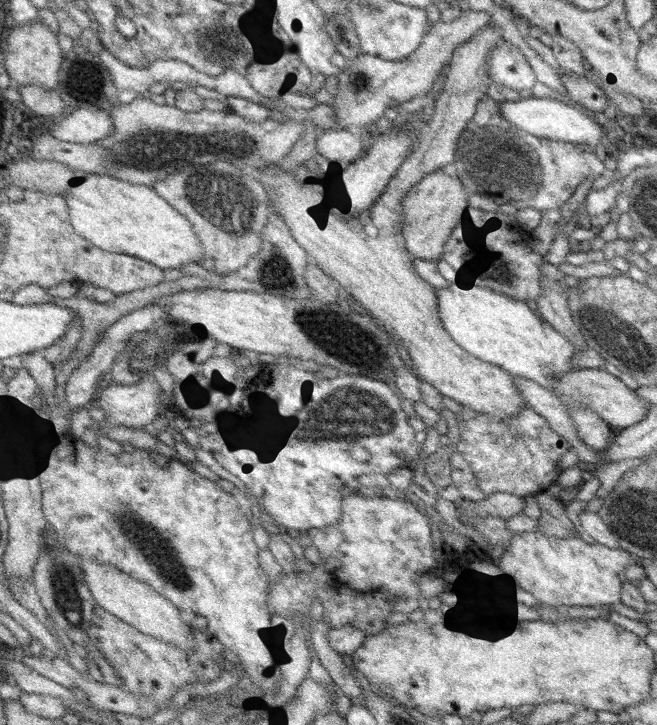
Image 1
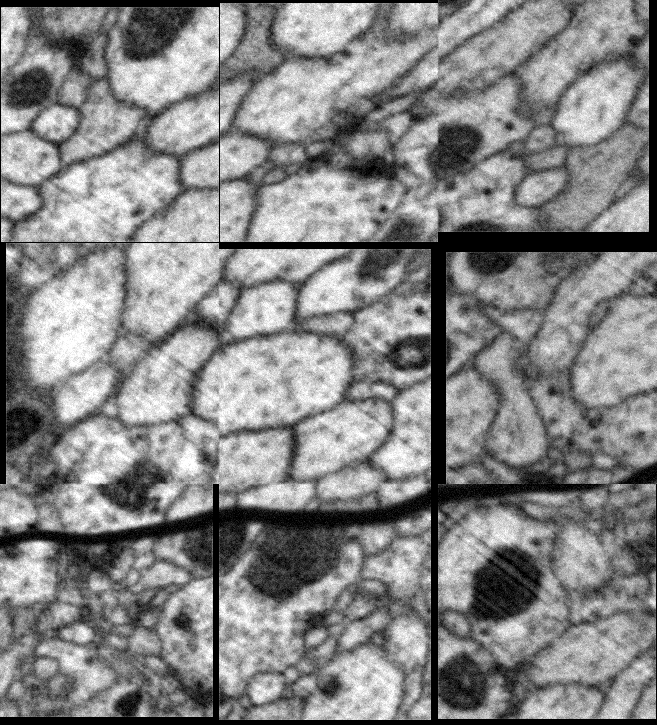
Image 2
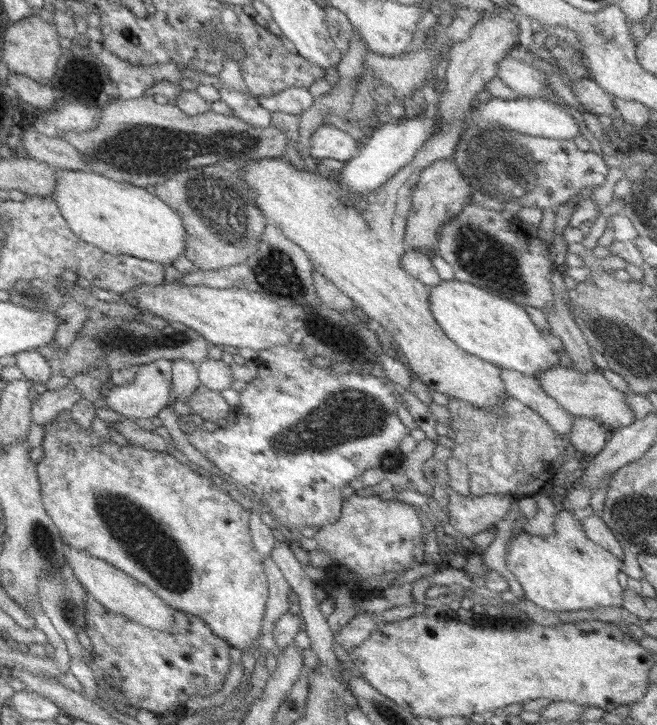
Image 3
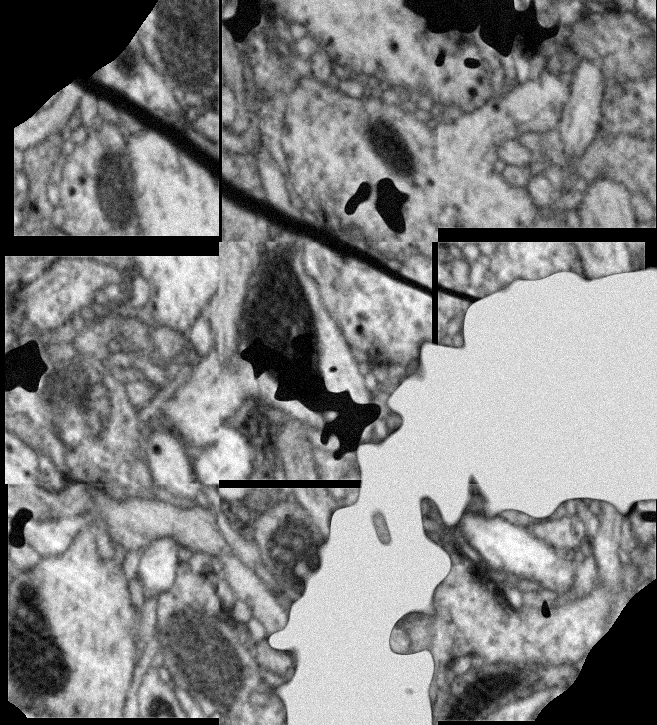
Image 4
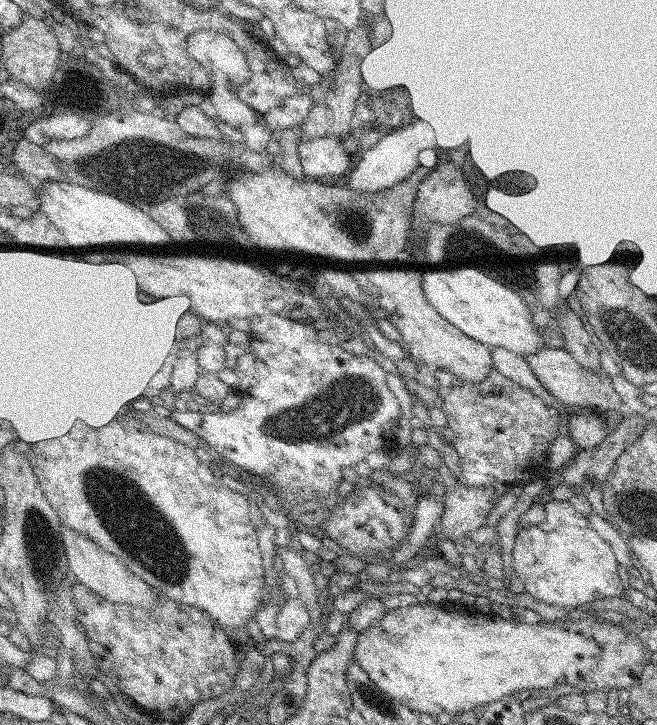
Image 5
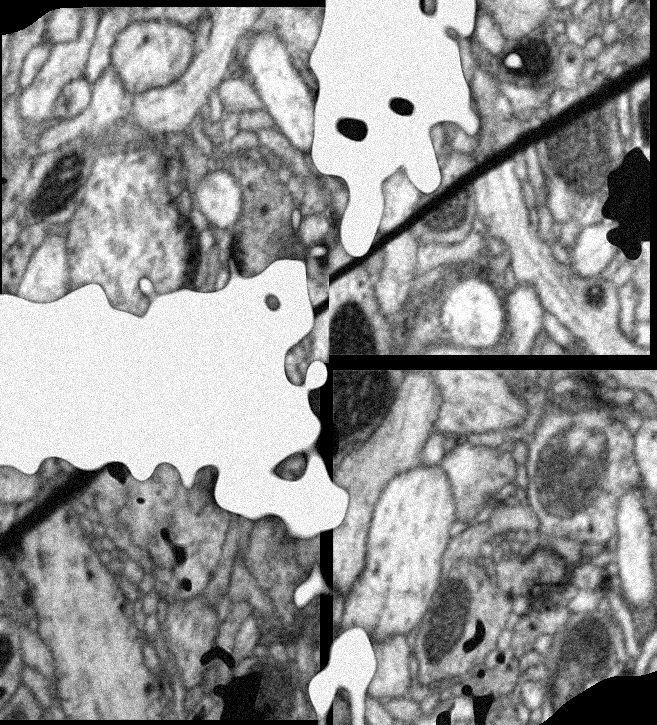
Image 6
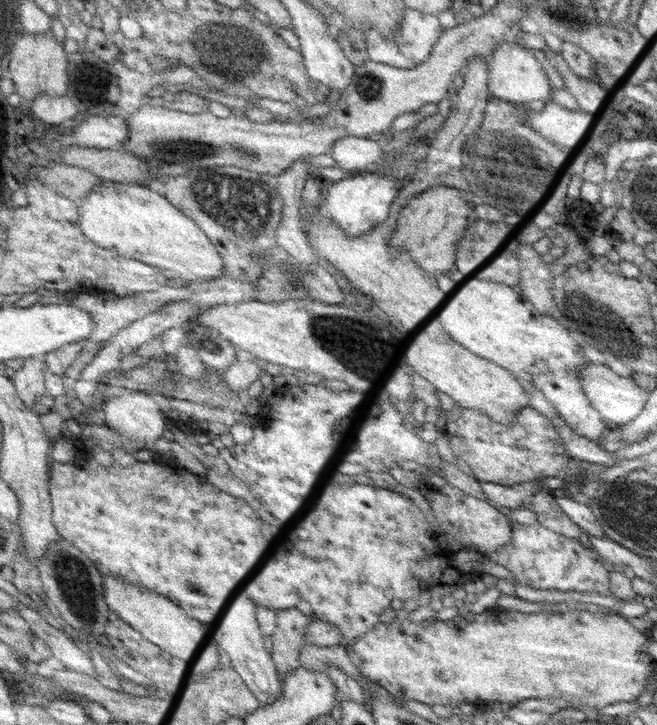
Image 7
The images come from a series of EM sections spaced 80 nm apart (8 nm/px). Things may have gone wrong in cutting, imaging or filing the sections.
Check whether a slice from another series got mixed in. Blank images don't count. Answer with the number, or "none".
2

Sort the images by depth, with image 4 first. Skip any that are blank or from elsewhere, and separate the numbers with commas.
4, 6, 7, 1, 3, 5

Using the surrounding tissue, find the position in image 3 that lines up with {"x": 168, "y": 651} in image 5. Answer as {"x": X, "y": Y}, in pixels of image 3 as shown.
{"x": 168, "y": 655}

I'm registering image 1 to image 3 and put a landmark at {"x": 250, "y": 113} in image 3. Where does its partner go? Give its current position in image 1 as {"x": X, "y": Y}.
{"x": 250, "y": 113}

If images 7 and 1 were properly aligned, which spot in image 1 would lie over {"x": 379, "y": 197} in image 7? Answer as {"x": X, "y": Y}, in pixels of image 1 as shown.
{"x": 371, "y": 191}

